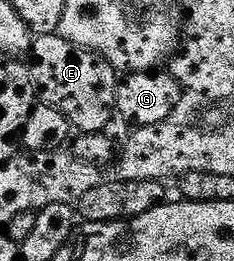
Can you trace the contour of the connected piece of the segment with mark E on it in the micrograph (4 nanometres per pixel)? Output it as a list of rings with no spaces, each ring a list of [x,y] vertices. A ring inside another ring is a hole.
[[[59,32],[41,33],[32,40],[29,68],[42,104],[57,107],[61,115],[80,133],[106,130],[115,113],[117,71],[92,49],[69,43]]]

